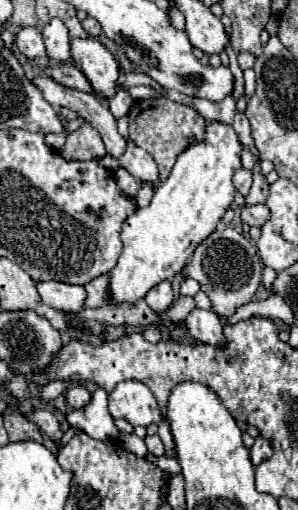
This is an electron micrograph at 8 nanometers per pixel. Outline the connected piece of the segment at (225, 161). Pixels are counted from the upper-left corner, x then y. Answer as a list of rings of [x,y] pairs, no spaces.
[[[207,123],[205,143],[191,145],[177,157],[171,175],[157,185],[151,203],[137,209],[123,223],[123,253],[113,271],[107,273],[111,307],[119,307],[123,303],[133,305],[137,299],[143,299],[151,287],[161,281],[171,281],[177,273],[181,273],[195,247],[217,229],[217,223],[223,219],[233,201],[235,187],[231,177],[241,167],[239,151],[241,143],[233,127]]]

